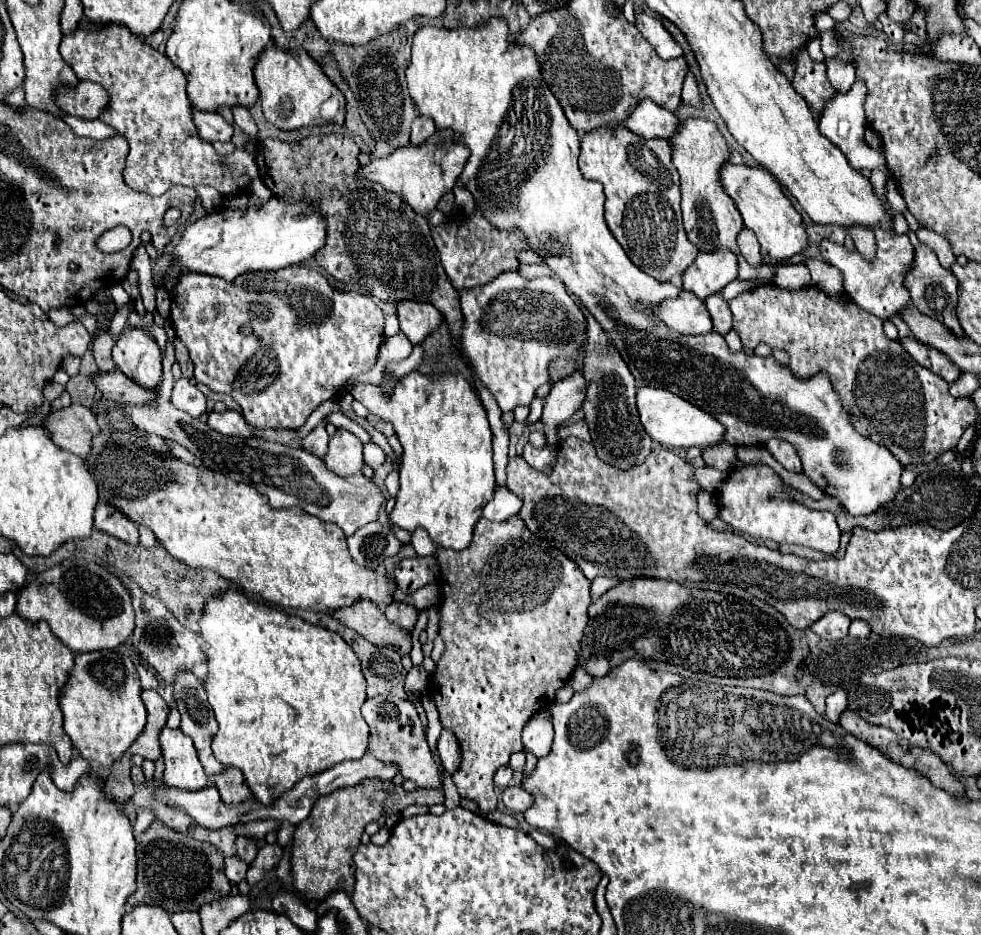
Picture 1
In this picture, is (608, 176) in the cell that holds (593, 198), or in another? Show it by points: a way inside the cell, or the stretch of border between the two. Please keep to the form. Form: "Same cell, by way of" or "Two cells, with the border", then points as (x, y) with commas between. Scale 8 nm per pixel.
Two cells, with the border (580, 139), (579, 168), (585, 178), (596, 180), (603, 185), (606, 196), (604, 217), (608, 222), (609, 230), (611, 230), (621, 246)

